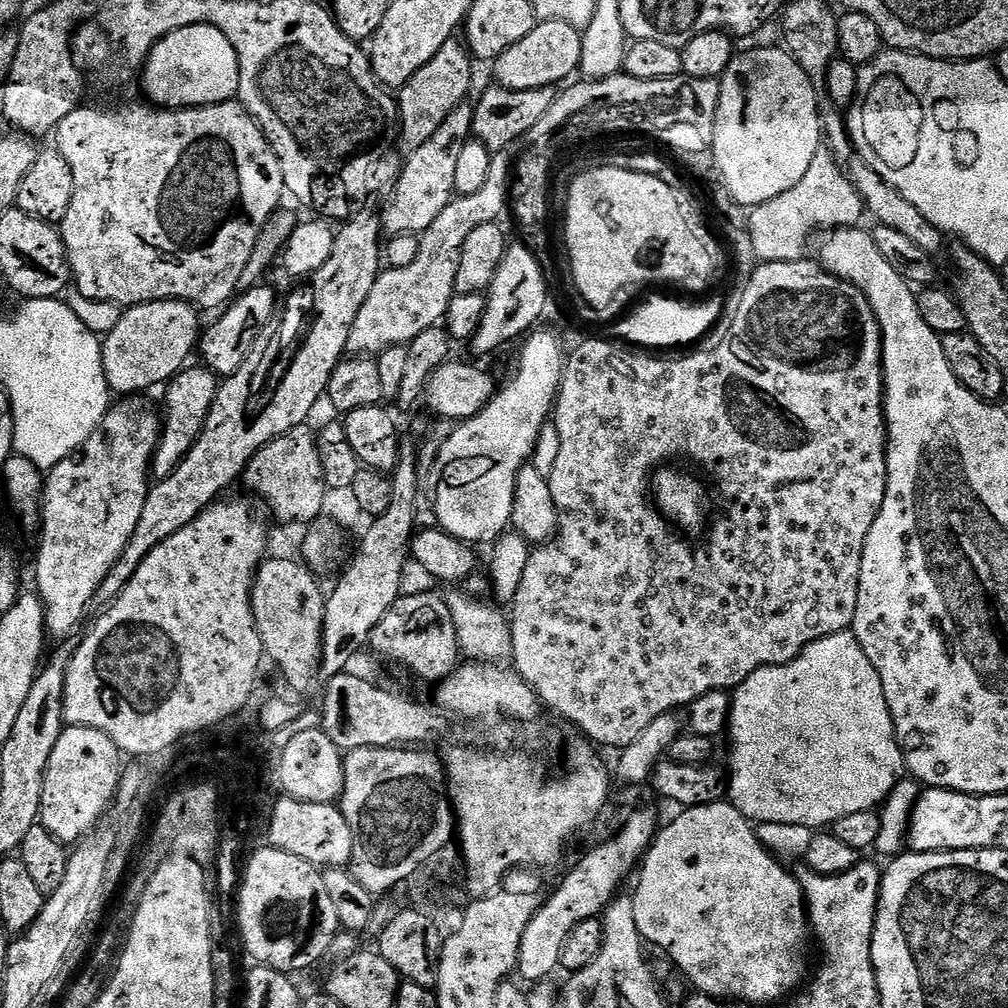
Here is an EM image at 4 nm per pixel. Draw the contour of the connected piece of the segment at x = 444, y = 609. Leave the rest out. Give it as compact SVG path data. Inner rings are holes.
M436 592L401 595L400 599L394 602L394 606L390 606L386 618L382 618L382 622L378 622L378 626L372 631L370 648L378 655L401 664L418 679L433 682L445 680L456 670L462 656L450 607L447 606L445 597Z

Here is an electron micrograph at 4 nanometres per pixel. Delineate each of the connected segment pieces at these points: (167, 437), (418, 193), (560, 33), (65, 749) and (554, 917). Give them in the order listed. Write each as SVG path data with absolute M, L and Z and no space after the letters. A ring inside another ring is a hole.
M188 366L177 372L166 388L168 393L164 396L164 408L162 404L160 445L156 447L156 456L153 458L151 466L151 471L160 478L169 476L186 458L189 450L195 446L196 439L203 432L204 423L207 422L208 415L212 412L216 393L222 388L221 381L211 368L192 367Z
M471 103L459 104L438 126L434 138L430 142L422 142L417 148L411 149L408 161L396 180L396 189L392 192L392 205L382 212L382 228L389 237L402 234L423 234L446 210L448 203L452 201L456 187L454 186L454 174L461 154L464 141L472 136L472 109Z
M540 20L522 42L514 42L506 54L495 61L499 87L510 90L534 90L560 86L577 75L582 58L581 29L557 20Z
M77 724L65 727L46 766L39 823L66 846L83 840L99 825L108 803L117 799L122 783L120 759L120 747L102 730Z
M640 808L628 816L628 821L620 828L617 836L609 838L605 844L597 846L568 872L568 877L556 888L552 897L545 899L534 918L530 918L530 926L526 926L526 934L522 934L520 947L519 975L524 975L531 982L544 982L552 971L560 968L562 946L566 946L566 938L570 938L570 930L578 926L578 922L595 920L604 909L616 899L628 871L641 863L649 845L658 833L656 812L652 808Z

